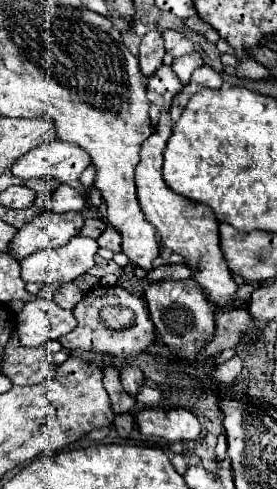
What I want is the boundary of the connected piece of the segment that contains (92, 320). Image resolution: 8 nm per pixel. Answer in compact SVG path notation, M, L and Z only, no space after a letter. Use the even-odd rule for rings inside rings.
M119 284L117 286L97 286L93 290L89 290L85 294L85 298L73 308L73 314L77 318L77 328L69 334L65 334L59 342L63 344L65 350L69 352L103 352L107 356L113 356L113 358L125 358L127 362L139 354L143 354L149 346L155 344L155 328L153 328L153 322L149 318L149 312L147 312L147 304L129 294L125 288L121 288ZM105 306L123 306L123 308L129 308L133 314L135 314L135 324L129 326L129 328L121 328L121 330L111 330L105 326L103 318L101 318L101 308Z

